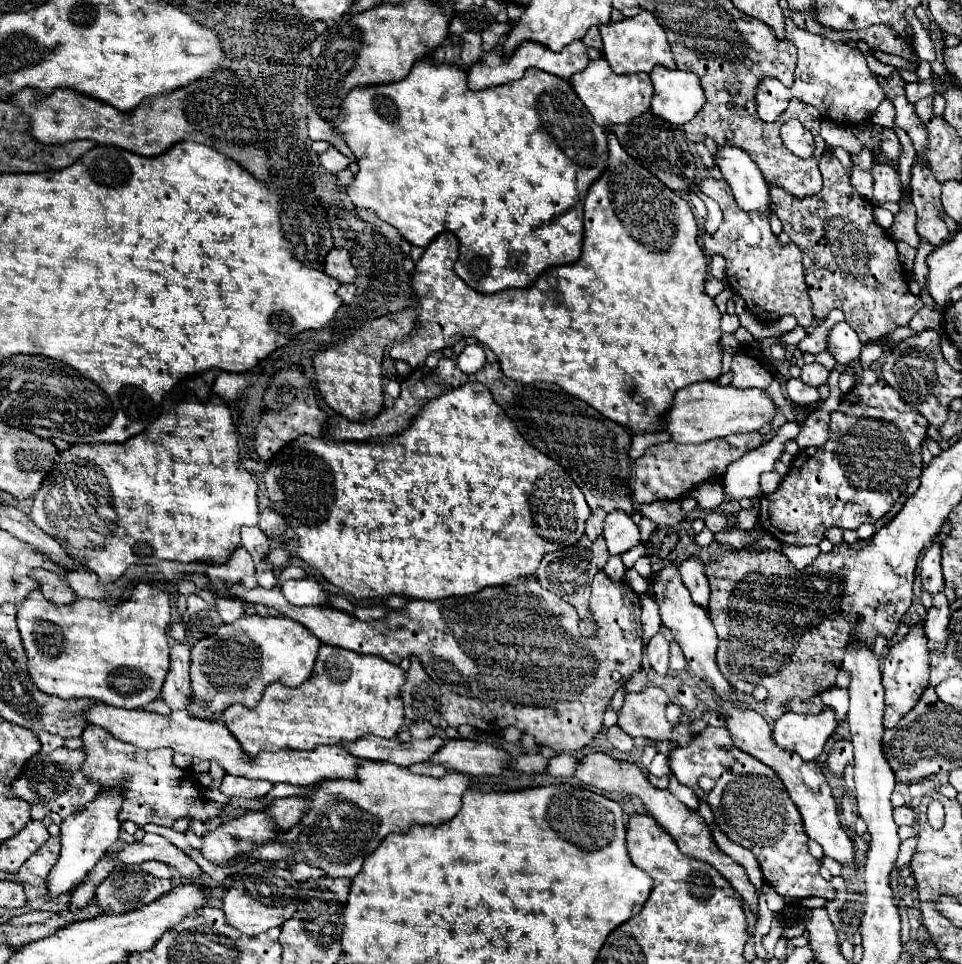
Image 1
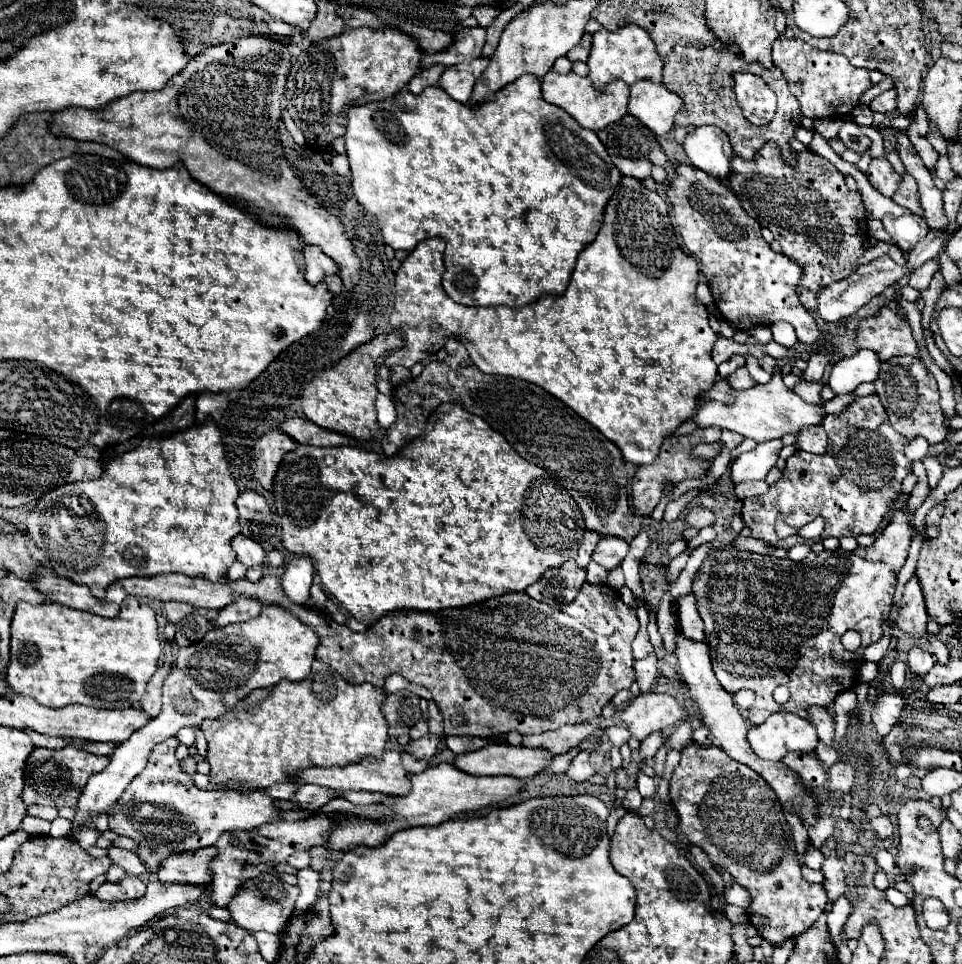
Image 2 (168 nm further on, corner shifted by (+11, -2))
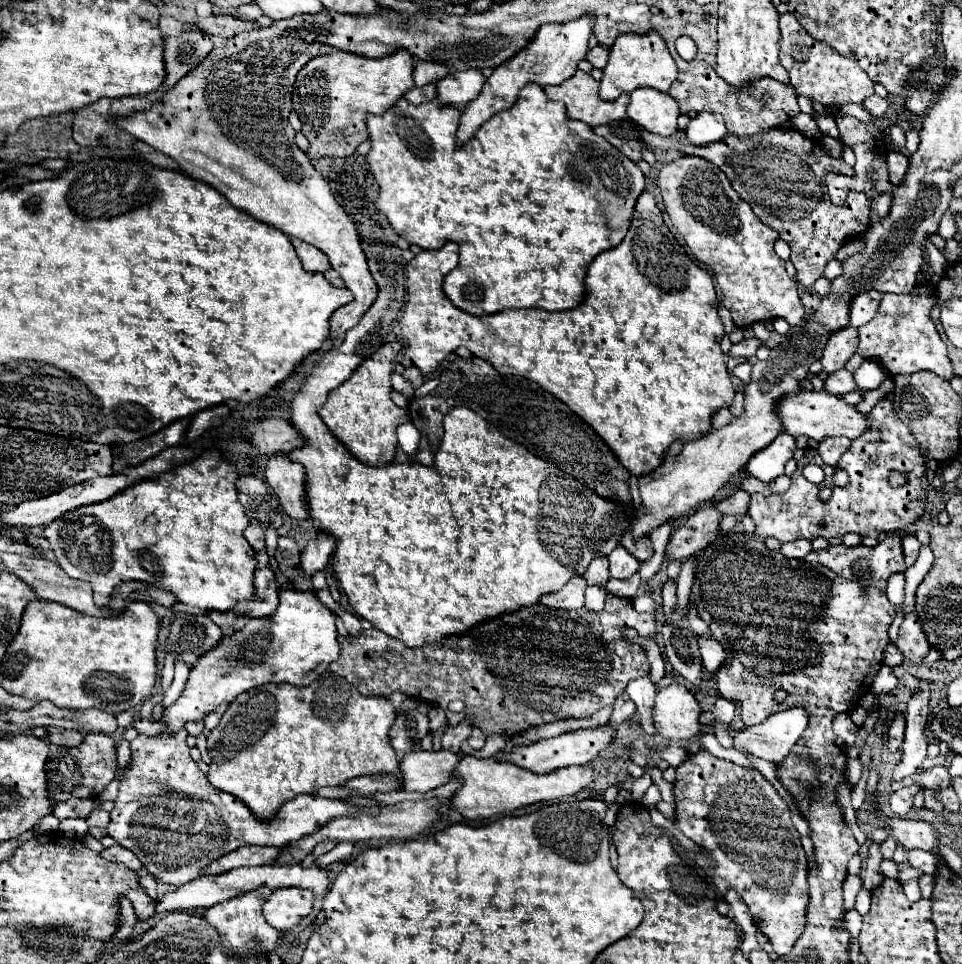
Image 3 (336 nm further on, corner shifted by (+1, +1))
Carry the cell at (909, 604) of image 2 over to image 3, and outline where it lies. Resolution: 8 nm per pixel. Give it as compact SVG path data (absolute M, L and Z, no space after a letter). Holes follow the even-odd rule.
M908 611L904 615L904 621L900 625L900 635L898 635L896 645L900 647L904 657L914 661L914 663L924 659L926 653L930 651L928 639L924 637L924 629L920 625L920 617L918 617L916 611Z

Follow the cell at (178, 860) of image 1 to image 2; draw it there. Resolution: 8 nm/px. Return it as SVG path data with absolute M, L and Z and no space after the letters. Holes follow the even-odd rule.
M200 848L198 852L184 852L170 856L158 870L162 882L176 884L204 884L212 882L210 860L218 854L216 848Z

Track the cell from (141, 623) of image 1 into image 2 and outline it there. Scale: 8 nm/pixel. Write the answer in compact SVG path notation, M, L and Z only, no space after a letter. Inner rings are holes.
M128 596L122 602L120 614L116 618L112 618L112 620L110 618L102 618L102 616L94 616L90 612L78 612L74 608L66 608L66 606L60 606L60 604L50 604L50 602L44 602L44 604L38 604L38 606L32 606L28 602L18 602L14 618L12 618L10 664L8 664L8 672L6 672L6 682L8 682L8 686L14 692L24 694L24 696L34 696L40 704L50 706L50 708L64 708L68 704L84 704L84 706L94 706L94 708L134 708L134 706L138 706L138 700L142 698L148 680L154 676L154 672L158 668L160 654L162 654L162 640L158 636L156 614L154 614L154 610L148 604L138 602L138 598L134 598L134 596Z

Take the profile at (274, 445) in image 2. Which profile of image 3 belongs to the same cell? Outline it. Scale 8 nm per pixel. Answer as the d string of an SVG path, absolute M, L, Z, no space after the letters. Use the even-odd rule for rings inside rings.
M274 453L266 465L266 481L290 517L294 517L296 521L308 517L306 499L304 499L304 467L300 463L288 461L288 453Z

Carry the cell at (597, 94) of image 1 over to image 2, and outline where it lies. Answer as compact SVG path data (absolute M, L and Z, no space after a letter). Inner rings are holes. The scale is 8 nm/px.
M548 72L542 78L542 98L554 106L560 106L562 110L566 110L582 128L590 128L590 130L600 130L606 128L612 122L618 122L620 118L624 118L628 114L628 86L618 82L618 84L610 84L610 88L606 88L606 92L598 92L592 84L588 76L578 76L574 72L568 74L558 74L558 72Z

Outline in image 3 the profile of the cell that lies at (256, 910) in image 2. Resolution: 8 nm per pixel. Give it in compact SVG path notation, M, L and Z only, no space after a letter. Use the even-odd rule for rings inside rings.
M284 887L272 891L262 907L262 915L274 929L290 931L312 913L314 895L308 889Z

